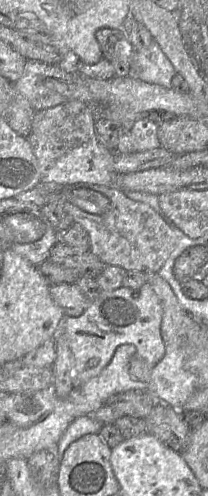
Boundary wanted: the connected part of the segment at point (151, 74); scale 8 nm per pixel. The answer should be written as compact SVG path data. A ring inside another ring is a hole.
M154 40L146 48L133 48L132 64L128 76L171 88L171 80L175 74L172 63Z

